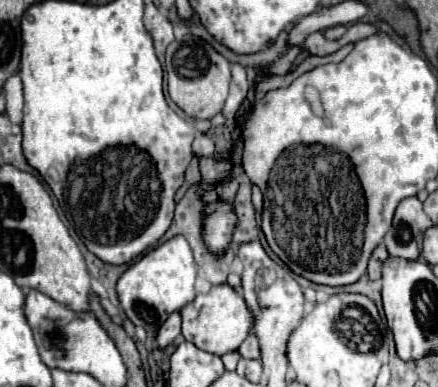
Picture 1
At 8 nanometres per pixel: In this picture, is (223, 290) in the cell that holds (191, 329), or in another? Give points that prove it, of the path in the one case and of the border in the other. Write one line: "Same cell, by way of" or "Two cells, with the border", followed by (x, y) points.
Same cell, by way of (192, 329)

